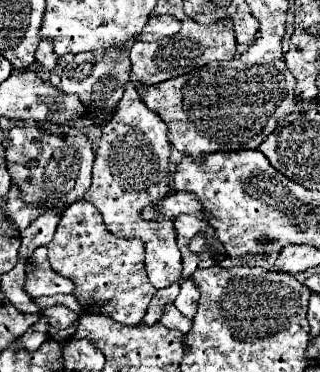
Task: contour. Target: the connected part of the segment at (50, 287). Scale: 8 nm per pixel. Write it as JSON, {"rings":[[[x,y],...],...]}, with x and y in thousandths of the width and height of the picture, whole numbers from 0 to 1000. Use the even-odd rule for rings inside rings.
{"rings":[[[119,664],[106,675],[106,691],[81,712],[81,788],[94,798],[138,798],[138,793],[225,793],[231,761],[219,750],[181,739],[144,691],[144,664]]]}

